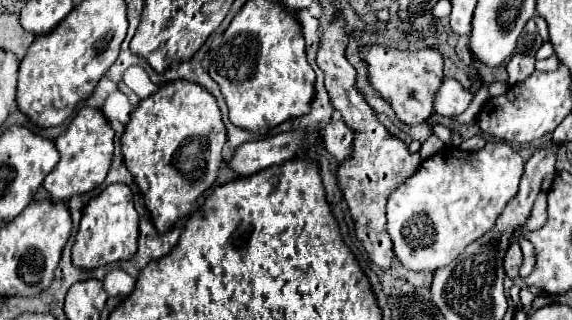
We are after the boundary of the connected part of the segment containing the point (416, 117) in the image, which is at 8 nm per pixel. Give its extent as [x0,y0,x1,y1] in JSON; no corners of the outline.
[359,45,443,125]

